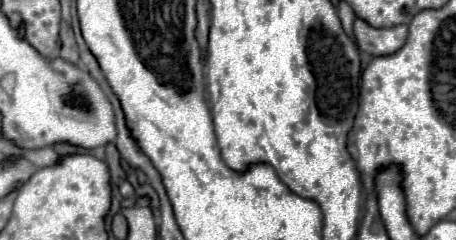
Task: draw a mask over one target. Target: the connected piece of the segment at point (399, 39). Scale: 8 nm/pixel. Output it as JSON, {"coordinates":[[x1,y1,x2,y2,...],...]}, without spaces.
{"coordinates":[[356,20,354,38,362,52,368,52,370,56,388,56,404,46,408,38,408,26,398,24,392,28,372,28,364,20]]}

